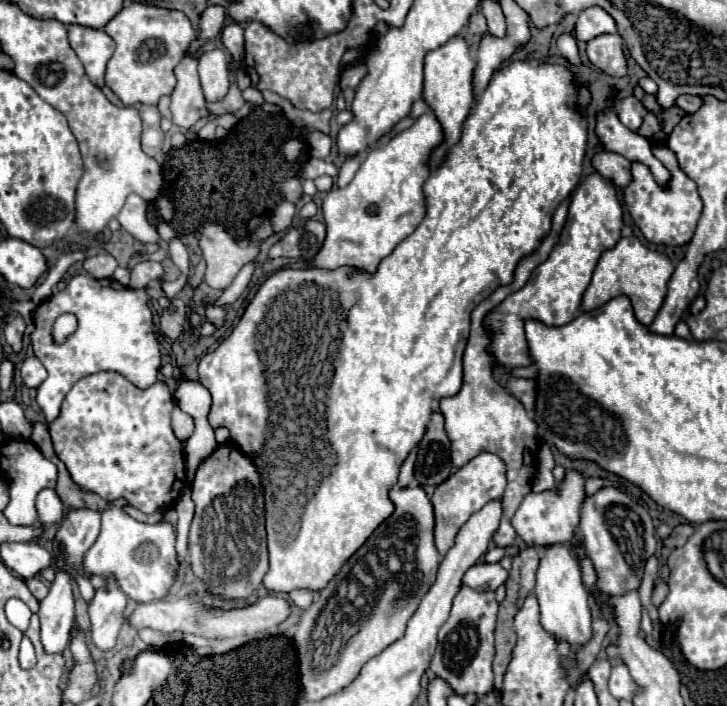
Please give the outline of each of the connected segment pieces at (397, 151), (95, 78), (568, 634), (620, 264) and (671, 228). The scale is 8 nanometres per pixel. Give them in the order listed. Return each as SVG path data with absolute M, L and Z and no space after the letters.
M425 112L415 124L397 136L393 136L381 148L369 152L359 166L355 178L345 188L331 190L323 200L323 216L327 224L327 236L313 260L311 268L335 270L349 266L361 272L373 274L379 262L393 252L393 248L405 240L423 220L423 182L431 174L427 162L431 150L443 140L441 126L433 112Z
M67 26L69 30L69 42L71 48L77 52L81 58L85 72L89 80L95 86L103 86L103 74L105 74L105 64L115 52L115 42L105 30L91 30L87 26Z
M553 544L545 548L537 568L535 596L541 608L541 626L549 634L569 642L573 650L579 650L581 644L585 644L591 638L591 610L587 604L589 594L583 588L579 564L577 564L577 558L571 554L569 546Z
M635 236L629 238L621 238L615 248L605 250L597 262L597 268L593 272L591 284L585 290L583 298L581 298L581 306L579 312L583 310L595 310L599 306L603 306L603 302L609 302L615 296L625 294L631 304L633 304L633 312L635 318L643 324L649 326L657 314L657 310L661 308L661 302L667 294L667 280L673 274L673 262L665 256L659 254L655 250L649 250L647 246L643 246Z
M651 144L651 150L655 152L655 158L661 160L671 174L667 188L661 188L655 182L647 166L643 166L641 162L631 162L631 182L623 188L623 200L629 208L629 214L633 216L633 222L639 226L647 242L657 246L683 246L691 240L695 232L697 220L703 212L703 202L699 198L695 182L681 170L675 152L665 144Z

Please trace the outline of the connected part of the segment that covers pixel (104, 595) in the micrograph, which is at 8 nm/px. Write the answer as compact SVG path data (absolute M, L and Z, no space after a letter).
M105 578L105 588L95 588L95 596L89 602L91 616L91 636L93 644L101 650L109 650L117 642L117 632L125 622L123 610L127 606L127 596L121 592L113 578Z

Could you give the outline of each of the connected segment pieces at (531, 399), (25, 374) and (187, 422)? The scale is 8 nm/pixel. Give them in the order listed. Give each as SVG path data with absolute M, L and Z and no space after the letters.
M511 378L507 388L525 406L525 410L531 412L535 408L535 380L529 380L529 378Z
M31 356L21 366L21 378L27 388L39 388L43 384L43 380L47 378L47 370L35 356Z
M175 408L173 410L173 416L171 416L171 426L173 426L173 432L179 440L187 440L191 434L193 434L193 428L195 428L195 422L189 414L185 414L181 408Z

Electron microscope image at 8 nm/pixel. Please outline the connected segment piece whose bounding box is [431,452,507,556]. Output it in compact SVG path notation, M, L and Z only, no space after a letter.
M483 452L483 454L477 454L475 458L471 458L465 466L457 468L457 472L447 478L447 482L443 482L435 488L431 502L435 508L435 544L437 544L437 550L441 556L451 548L457 530L467 522L467 518L471 514L479 512L489 500L503 496L503 490L507 486L505 472L507 472L507 466L505 466L503 458L499 458L497 454L491 454L491 452Z

